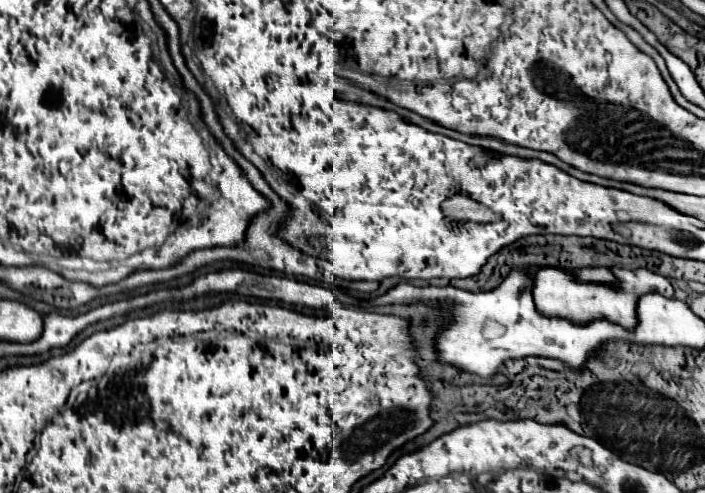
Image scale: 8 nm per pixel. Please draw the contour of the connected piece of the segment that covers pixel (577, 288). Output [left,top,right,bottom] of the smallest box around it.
[534,268,674,328]

